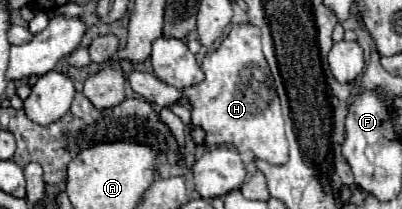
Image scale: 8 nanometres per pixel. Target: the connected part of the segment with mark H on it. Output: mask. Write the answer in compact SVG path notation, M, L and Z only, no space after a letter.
M233 25L215 51L209 51L201 65L205 79L185 89L191 105L191 121L203 127L207 145L233 145L237 151L253 151L257 159L283 165L289 147L283 127L279 97L273 87L269 65L261 51L261 31L257 25Z

